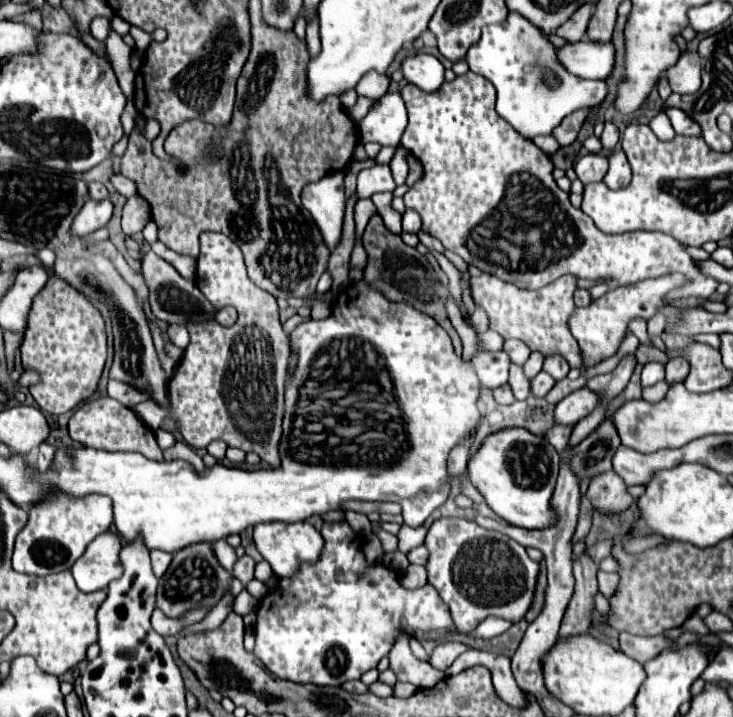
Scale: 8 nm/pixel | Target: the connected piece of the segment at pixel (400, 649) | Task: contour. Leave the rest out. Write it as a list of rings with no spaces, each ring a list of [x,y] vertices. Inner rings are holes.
[[[399,635],[395,647],[391,649],[391,653],[389,653],[389,667],[395,671],[397,681],[413,683],[417,689],[433,687],[437,681],[441,681],[445,677],[443,671],[431,667],[425,661],[419,661],[411,653],[407,635]]]

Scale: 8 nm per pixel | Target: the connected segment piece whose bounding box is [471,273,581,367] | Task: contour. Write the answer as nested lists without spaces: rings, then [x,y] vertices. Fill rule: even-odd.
[[[483,273],[481,277],[471,277],[471,285],[473,301],[487,311],[493,331],[497,331],[505,339],[521,339],[529,345],[531,351],[539,351],[545,357],[559,353],[569,361],[571,367],[581,367],[581,351],[567,325],[575,309],[573,291],[577,289],[577,277],[559,277],[557,281],[545,285],[545,289],[539,291],[519,289],[517,285],[501,281],[489,273]]]

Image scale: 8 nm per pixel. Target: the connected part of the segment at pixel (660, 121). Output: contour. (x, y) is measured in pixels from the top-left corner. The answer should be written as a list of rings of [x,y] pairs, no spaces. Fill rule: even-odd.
[[[659,113],[657,117],[653,117],[651,123],[649,123],[649,127],[653,129],[653,133],[655,133],[661,141],[671,141],[671,139],[675,137],[673,127],[671,127],[671,123],[669,123],[669,119],[667,119],[665,113]]]

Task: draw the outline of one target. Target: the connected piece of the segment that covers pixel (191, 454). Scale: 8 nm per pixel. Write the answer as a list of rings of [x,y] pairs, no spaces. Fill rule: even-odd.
[[[179,441],[179,443],[175,443],[173,447],[169,447],[169,449],[165,449],[163,451],[163,455],[165,455],[165,461],[173,461],[173,459],[183,459],[183,461],[189,461],[197,471],[201,471],[201,469],[205,469],[205,463],[203,463],[203,459],[195,453],[195,449],[191,447],[191,445],[185,445],[183,441]]]

